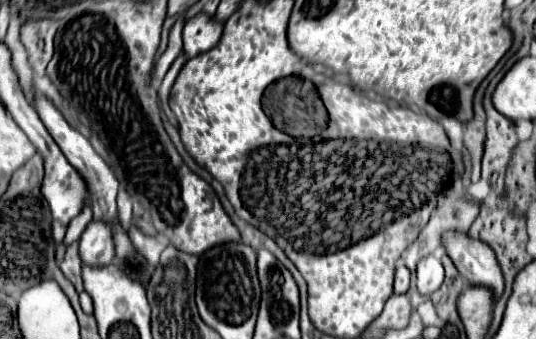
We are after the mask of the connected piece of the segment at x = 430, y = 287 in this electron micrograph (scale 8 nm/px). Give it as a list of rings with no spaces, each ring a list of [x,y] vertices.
[[[429,255],[419,261],[417,265],[417,291],[423,297],[429,297],[433,291],[437,291],[443,283],[443,265],[435,255]]]

